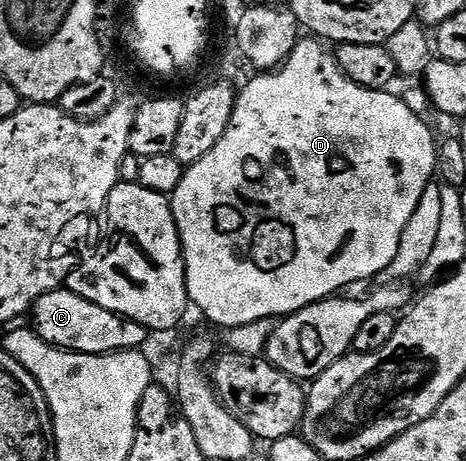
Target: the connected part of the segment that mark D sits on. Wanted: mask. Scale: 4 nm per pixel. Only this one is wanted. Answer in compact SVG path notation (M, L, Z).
M302 38L280 67L268 73L254 74L254 79L237 91L237 103L223 137L219 137L217 144L203 158L186 167L183 181L179 181L173 190L173 216L181 238L181 252L185 255L185 284L189 290L189 302L217 327L246 327L260 319L273 321L278 317L294 315L299 309L320 299L344 292L341 290L352 283L373 279L380 271L381 274L388 272L395 253L399 253L399 241L403 237L403 229L407 229L407 221L411 221L411 213L415 213L427 185L434 182L439 143L433 140L432 129L399 96L392 95L392 90L369 91L351 81L337 63L336 54L328 49L324 42L316 38Z

